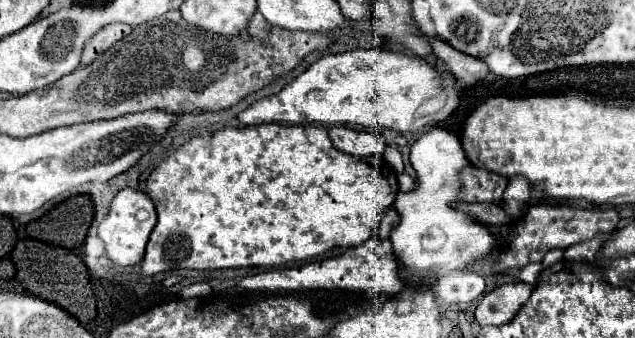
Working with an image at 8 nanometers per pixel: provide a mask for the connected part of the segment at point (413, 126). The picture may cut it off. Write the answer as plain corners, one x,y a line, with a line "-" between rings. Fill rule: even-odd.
350,50
344,54
324,54
314,64
306,68
300,76
296,76
282,92
276,96
268,96
246,108
238,114
240,124
266,124
266,122
290,122
290,124
322,124
344,125
360,124
366,128
390,128
400,134
418,132
426,124
434,124
446,120
452,110
458,106
458,92
454,90
454,76
446,72
438,72
428,66
424,60
408,56
404,52
392,50

